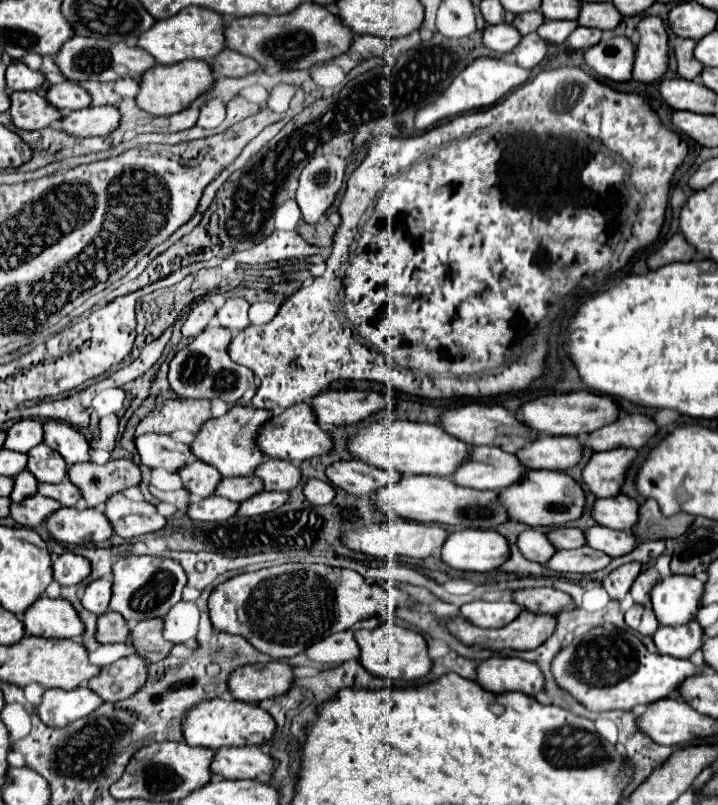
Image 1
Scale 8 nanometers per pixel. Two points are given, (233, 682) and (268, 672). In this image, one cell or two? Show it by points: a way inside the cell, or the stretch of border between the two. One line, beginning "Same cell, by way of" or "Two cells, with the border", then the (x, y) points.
Same cell, by way of (250, 676)

